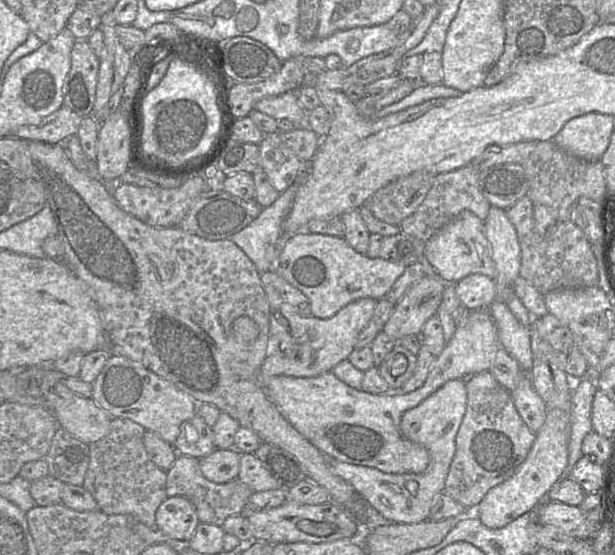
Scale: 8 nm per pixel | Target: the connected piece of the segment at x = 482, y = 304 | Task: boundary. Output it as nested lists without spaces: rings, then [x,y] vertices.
[[[470,274],[457,282],[456,294],[465,310],[488,308],[496,299],[496,284],[486,275]]]

